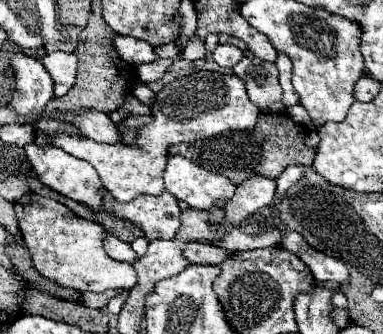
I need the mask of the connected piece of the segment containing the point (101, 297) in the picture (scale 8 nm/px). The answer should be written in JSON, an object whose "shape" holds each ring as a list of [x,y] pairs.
{"shape":[[[109,289],[109,291],[103,291],[103,293],[83,293],[81,297],[81,303],[85,307],[93,307],[93,309],[103,309],[111,297],[119,295],[121,291],[119,289]]]}

